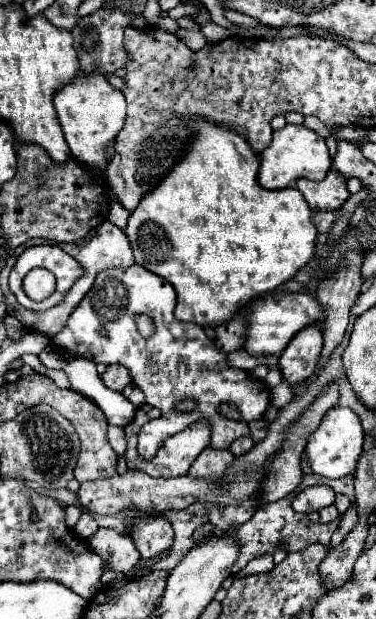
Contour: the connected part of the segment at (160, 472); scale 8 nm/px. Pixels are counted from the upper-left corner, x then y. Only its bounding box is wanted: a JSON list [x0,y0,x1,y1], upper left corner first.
[124,419,210,479]

